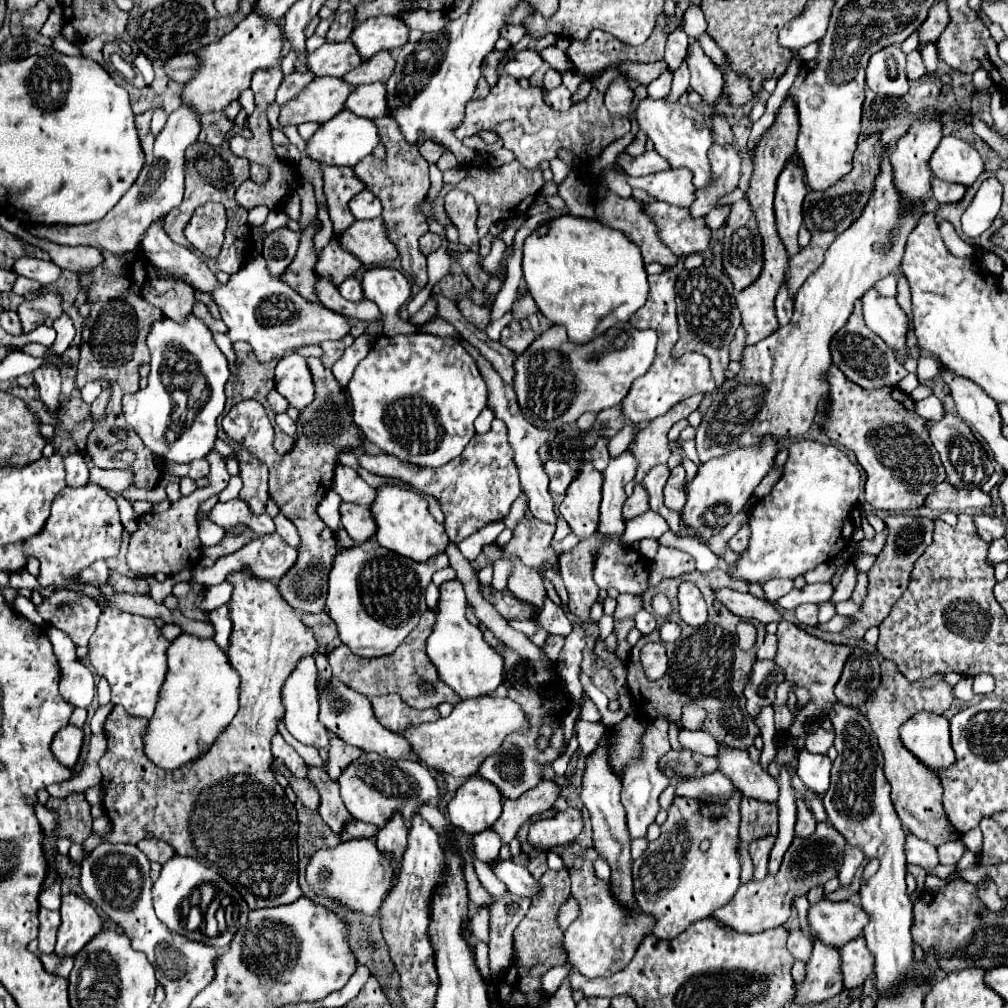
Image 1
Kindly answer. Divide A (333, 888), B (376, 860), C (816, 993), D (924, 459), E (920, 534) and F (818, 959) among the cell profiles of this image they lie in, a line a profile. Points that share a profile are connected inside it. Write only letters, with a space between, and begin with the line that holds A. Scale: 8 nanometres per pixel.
A B
C F
D
E

